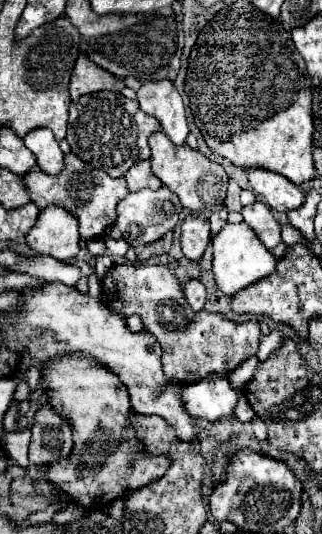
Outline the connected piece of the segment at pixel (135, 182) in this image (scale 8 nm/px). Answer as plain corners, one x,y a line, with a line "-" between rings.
148,159
136,163
134,167
128,169
128,173
126,173
126,183
128,183
128,189
130,189
130,191
140,191
140,189
146,189
146,187
156,191
156,189
162,187
160,179
156,179
156,175
152,175
152,171
150,171
150,161
148,161

